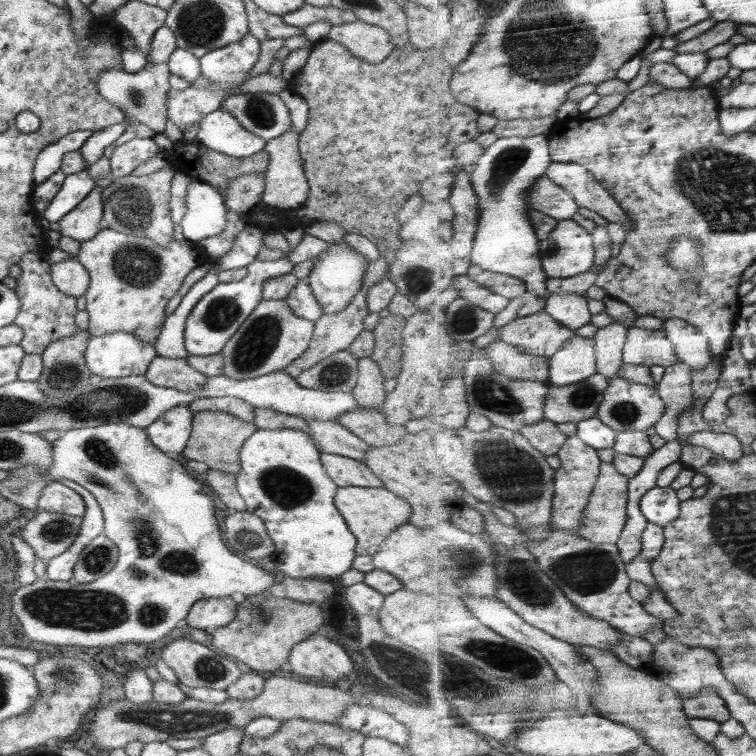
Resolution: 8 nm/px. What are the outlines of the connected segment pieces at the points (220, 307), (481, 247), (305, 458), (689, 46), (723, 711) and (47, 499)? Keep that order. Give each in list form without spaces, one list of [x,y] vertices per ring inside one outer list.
[[[289,258],[278,260],[254,260],[249,265],[248,275],[237,282],[218,283],[210,292],[194,306],[192,313],[186,318],[184,342],[190,356],[210,356],[221,352],[226,342],[240,328],[240,325],[252,314],[256,306],[263,300],[262,283],[268,278],[291,273],[293,263]]]
[[[553,133],[532,136],[532,138],[522,138],[512,136],[512,138],[499,138],[496,144],[489,146],[486,153],[480,157],[476,163],[476,170],[471,174],[473,177],[474,188],[480,198],[480,222],[475,241],[474,253],[469,265],[480,266],[491,272],[508,274],[512,277],[520,278],[526,282],[528,290],[539,296],[548,298],[549,281],[551,277],[546,273],[545,263],[541,255],[541,236],[534,227],[534,221],[530,217],[530,203],[528,196],[538,178],[546,175],[550,166],[554,164],[553,154],[551,153],[550,139]]]
[[[256,429],[239,452],[241,469],[236,475],[237,490],[246,503],[247,512],[262,519],[274,542],[276,570],[292,578],[334,578],[351,569],[357,557],[357,538],[350,532],[334,504],[337,486],[322,466],[320,450],[308,433],[296,429]]]
[[[732,21],[718,22],[718,24],[710,29],[708,32],[690,40],[684,42],[681,46],[678,46],[675,50],[680,54],[686,54],[688,52],[708,52],[722,44],[728,43],[732,36],[736,36],[740,33],[740,23]]]
[[[708,686],[701,690],[698,698],[684,699],[685,712],[692,720],[694,718],[716,719],[725,723],[732,720],[733,712],[730,711],[728,701],[720,694],[716,686]]]
[[[59,480],[48,481],[38,499],[39,511],[58,512],[61,515],[83,516],[86,511],[82,495]]]

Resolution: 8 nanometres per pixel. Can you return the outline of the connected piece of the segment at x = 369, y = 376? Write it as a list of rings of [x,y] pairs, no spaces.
[[[372,357],[358,360],[357,383],[352,388],[352,395],[358,399],[360,408],[379,410],[387,396],[384,391],[385,376]]]

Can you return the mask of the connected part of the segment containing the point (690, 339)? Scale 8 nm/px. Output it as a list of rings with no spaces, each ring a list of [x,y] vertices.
[[[670,318],[665,324],[668,338],[676,347],[676,354],[692,365],[694,372],[703,370],[714,359],[710,338],[702,329],[682,318]]]

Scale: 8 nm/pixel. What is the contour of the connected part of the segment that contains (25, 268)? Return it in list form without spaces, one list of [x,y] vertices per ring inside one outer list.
[[[34,252],[23,254],[17,266],[21,272],[18,278],[15,278],[15,292],[20,298],[22,307],[14,323],[24,331],[19,345],[24,349],[25,354],[41,355],[50,343],[76,333],[77,326],[74,320],[78,313],[77,300],[63,294],[51,282],[51,266],[46,254]]]

